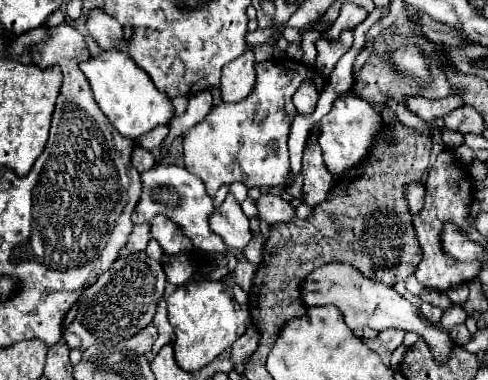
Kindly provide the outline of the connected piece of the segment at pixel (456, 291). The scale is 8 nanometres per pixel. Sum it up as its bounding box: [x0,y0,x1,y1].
[447,283,469,305]

